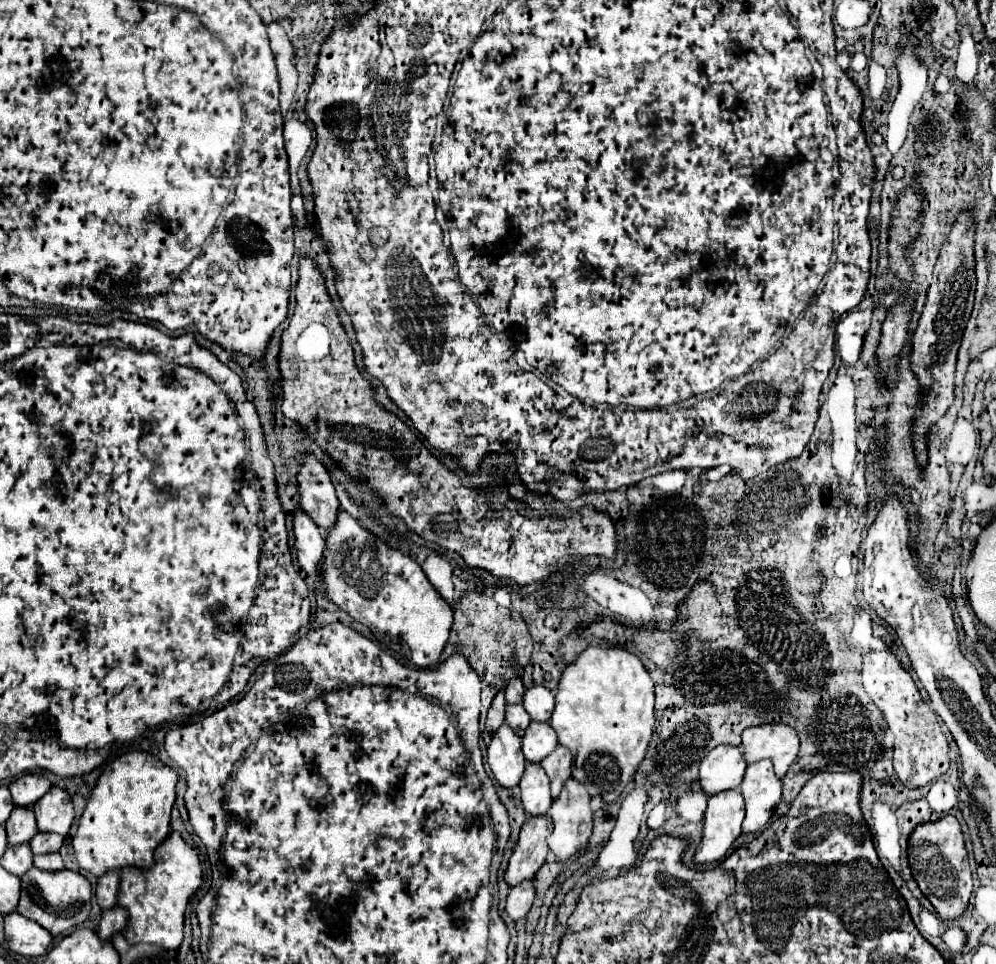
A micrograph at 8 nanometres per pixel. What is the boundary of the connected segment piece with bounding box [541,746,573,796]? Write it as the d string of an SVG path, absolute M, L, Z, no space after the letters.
M557 746L547 758L541 760L541 766L551 778L551 796L557 796L561 792L567 776L571 776L571 764L571 752L563 746Z

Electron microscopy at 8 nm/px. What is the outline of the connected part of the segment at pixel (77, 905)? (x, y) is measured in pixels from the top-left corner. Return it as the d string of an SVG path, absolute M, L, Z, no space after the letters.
M31 866L21 878L21 900L17 912L25 918L35 920L53 936L71 930L85 922L91 912L91 884L79 872L63 868L61 872L47 872Z

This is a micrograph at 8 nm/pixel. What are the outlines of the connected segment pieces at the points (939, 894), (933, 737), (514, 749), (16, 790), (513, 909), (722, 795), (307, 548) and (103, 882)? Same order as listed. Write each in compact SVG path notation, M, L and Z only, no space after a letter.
M949 814L943 820L927 822L915 828L909 838L909 868L921 892L927 896L927 900L943 920L955 920L967 910L973 890L973 878L961 824L955 816Z
M893 650L871 652L863 662L863 686L877 708L883 712L889 730L895 734L893 766L905 788L921 788L943 776L949 768L949 744L937 722L937 714L923 704L923 698L911 678L901 666Z
M503 724L493 732L487 748L487 762L501 786L513 788L519 784L525 770L525 756L521 752L521 738L515 736L515 730L511 730L509 724Z
M25 774L9 784L13 802L17 806L33 806L35 800L39 800L49 788L51 782L41 774Z
M523 880L521 884L513 886L509 890L509 896L507 896L507 914L517 922L521 918L527 916L527 912L531 910L531 904L533 904L533 898L535 898L535 886L533 886L533 880Z
M727 790L727 792L719 792L713 794L709 798L709 806L705 810L705 828L703 828L703 840L701 840L701 848L695 854L695 862L697 864L713 864L717 860L721 860L727 850L731 848L731 844L735 842L735 838L741 834L741 822L745 818L745 802L739 790Z
M301 508L293 512L293 536L299 566L315 584L319 584L319 568L315 568L315 564L319 564L319 556L323 554L323 534Z
M109 870L107 874L103 874L97 882L97 890L95 890L95 896L97 896L97 902L99 906L105 910L105 908L111 908L117 904L117 892L119 892L119 872L117 870Z

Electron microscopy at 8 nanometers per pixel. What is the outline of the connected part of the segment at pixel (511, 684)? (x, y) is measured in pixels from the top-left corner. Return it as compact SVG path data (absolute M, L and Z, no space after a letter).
M515 676L515 678L511 678L511 680L507 682L505 698L507 698L507 702L509 702L509 704L519 704L519 702L523 700L523 692L525 692L525 686L523 686L521 678L519 678L519 676Z

